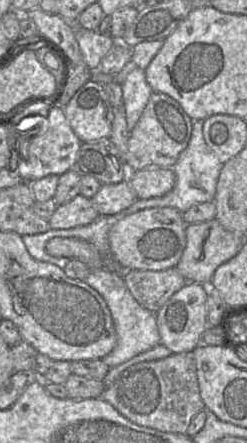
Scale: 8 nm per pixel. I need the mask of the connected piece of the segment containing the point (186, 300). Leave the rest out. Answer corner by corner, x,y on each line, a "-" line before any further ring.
187,282
175,292
156,313
161,344
172,353
192,352
199,344
207,329
206,301
209,294
207,285

